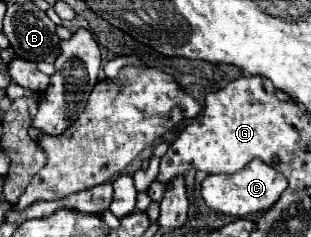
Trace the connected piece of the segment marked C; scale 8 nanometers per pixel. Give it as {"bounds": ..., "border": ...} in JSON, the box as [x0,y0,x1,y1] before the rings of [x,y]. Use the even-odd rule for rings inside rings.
{"bounds":[200,158,287,218],"border":[[[255,158],[243,170],[235,174],[207,176],[201,183],[200,195],[211,210],[217,210],[235,218],[245,218],[245,216],[265,212],[267,208],[271,208],[285,190],[287,190],[287,178],[281,172],[275,172],[275,168]]]}

